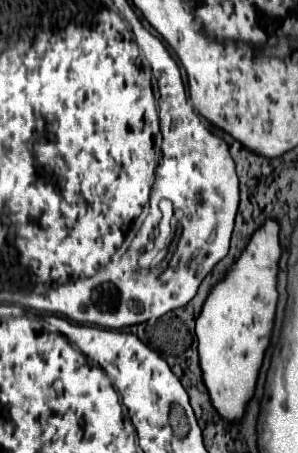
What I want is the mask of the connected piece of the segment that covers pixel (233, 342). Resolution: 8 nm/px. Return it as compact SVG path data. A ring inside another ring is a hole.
M268 220L260 230L254 232L244 254L236 260L236 266L232 266L232 274L228 274L224 282L218 282L214 286L196 320L196 336L198 336L198 352L200 352L200 368L204 374L204 384L208 386L216 410L220 410L220 414L228 414L228 418L240 418L240 414L244 414L244 402L248 402L248 398L252 398L254 394L258 370L262 366L264 352L270 344L276 302L278 302L276 292L276 272L280 260L278 230L280 230L278 222Z

